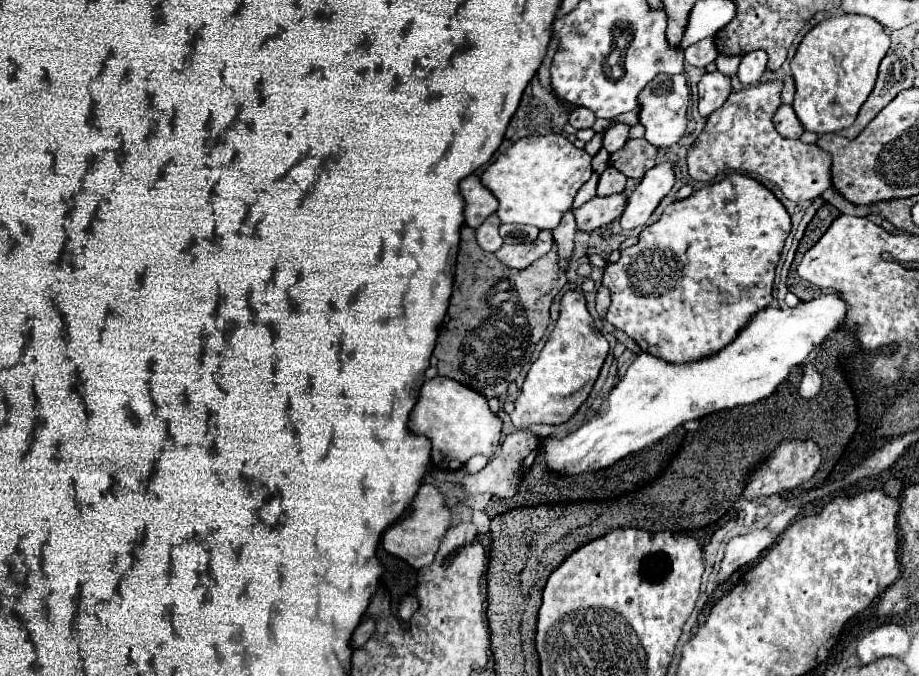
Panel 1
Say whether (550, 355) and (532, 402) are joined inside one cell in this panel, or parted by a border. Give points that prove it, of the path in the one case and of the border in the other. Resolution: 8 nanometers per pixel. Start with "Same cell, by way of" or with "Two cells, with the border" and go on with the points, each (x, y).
Same cell, by way of (544, 379)

